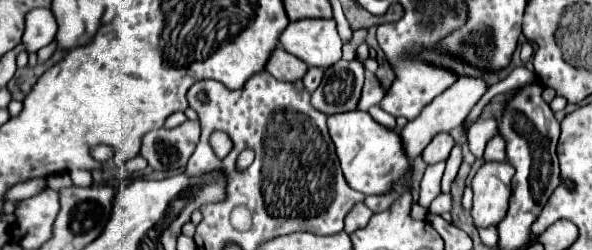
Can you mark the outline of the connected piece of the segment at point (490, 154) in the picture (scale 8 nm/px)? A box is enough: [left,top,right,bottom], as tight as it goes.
[485,136,507,162]

